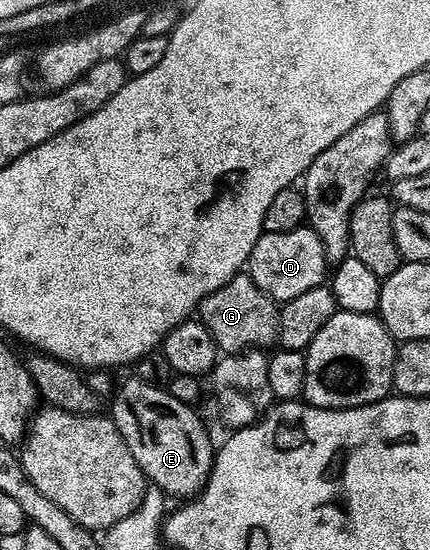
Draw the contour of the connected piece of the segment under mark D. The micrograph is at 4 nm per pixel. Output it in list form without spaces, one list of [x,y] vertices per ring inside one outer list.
[[[303,225],[284,233],[263,233],[250,254],[248,273],[264,294],[283,304],[292,297],[300,297],[300,293],[308,293],[308,289],[323,286],[328,279],[328,260],[313,227]]]

